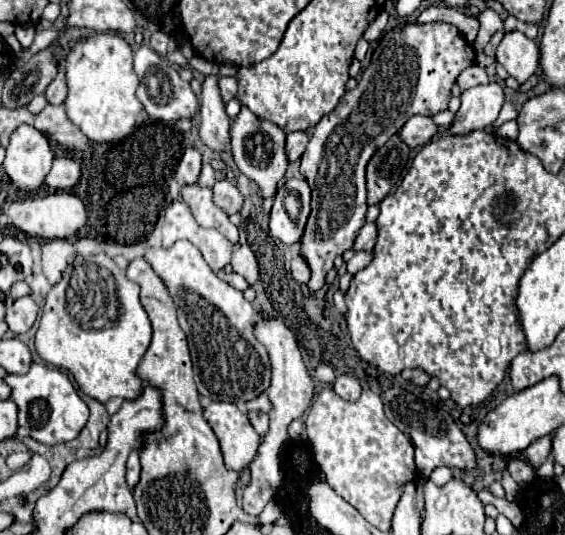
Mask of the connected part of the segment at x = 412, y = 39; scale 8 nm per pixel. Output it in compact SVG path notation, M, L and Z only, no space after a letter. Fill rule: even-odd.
M443 22L397 24L379 38L379 44L373 52L373 60L361 74L357 88L345 92L337 108L333 108L333 112L329 112L327 116L323 116L321 122L315 126L307 150L301 156L301 174L311 186L311 214L305 224L305 232L301 236L299 252L311 270L311 280L307 284L311 292L317 292L325 284L325 276L333 268L335 258L351 248L359 228L365 224L365 212L367 212L365 166L369 158L393 134L397 134L411 116L415 114L433 116L441 110L447 110L455 78L475 60L475 54L471 54L467 48L471 48L471 44L459 34L459 30L453 24Z

